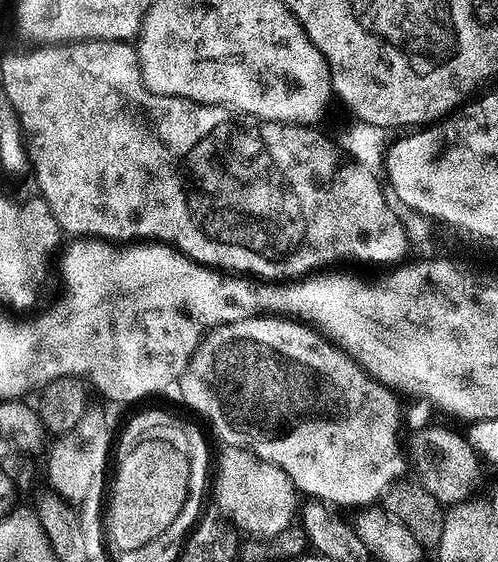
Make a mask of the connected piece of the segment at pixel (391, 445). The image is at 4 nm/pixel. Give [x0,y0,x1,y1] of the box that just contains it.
[177,316,405,506]

